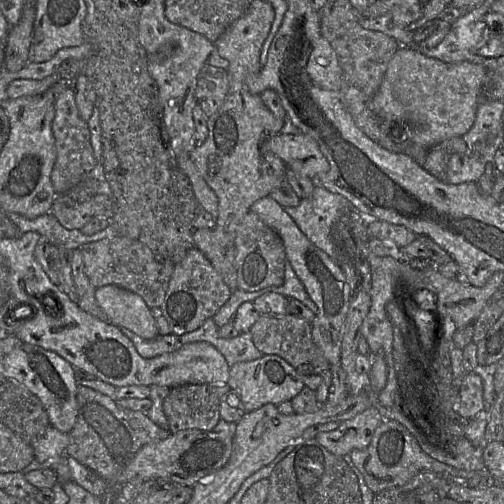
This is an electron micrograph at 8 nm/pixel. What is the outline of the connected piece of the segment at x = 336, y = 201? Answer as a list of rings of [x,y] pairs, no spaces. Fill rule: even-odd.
[[[316,184],[310,197],[301,199],[296,207],[285,207],[284,210],[308,240],[337,263],[331,228],[343,215],[355,210],[351,203],[342,195]]]

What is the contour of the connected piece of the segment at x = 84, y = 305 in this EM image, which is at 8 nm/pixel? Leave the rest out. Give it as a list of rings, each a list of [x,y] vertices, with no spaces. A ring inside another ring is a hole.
[[[81,249],[73,250],[72,276],[74,279],[78,306],[103,322],[109,322],[107,314],[102,310],[95,298],[96,287],[92,285],[85,272]]]

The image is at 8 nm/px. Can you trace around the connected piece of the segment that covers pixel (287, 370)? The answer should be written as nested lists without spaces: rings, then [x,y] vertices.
[[[264,355],[253,361],[234,364],[230,367],[228,385],[238,392],[246,412],[269,403],[278,406],[282,402],[291,401],[305,387],[296,368],[277,355]]]

